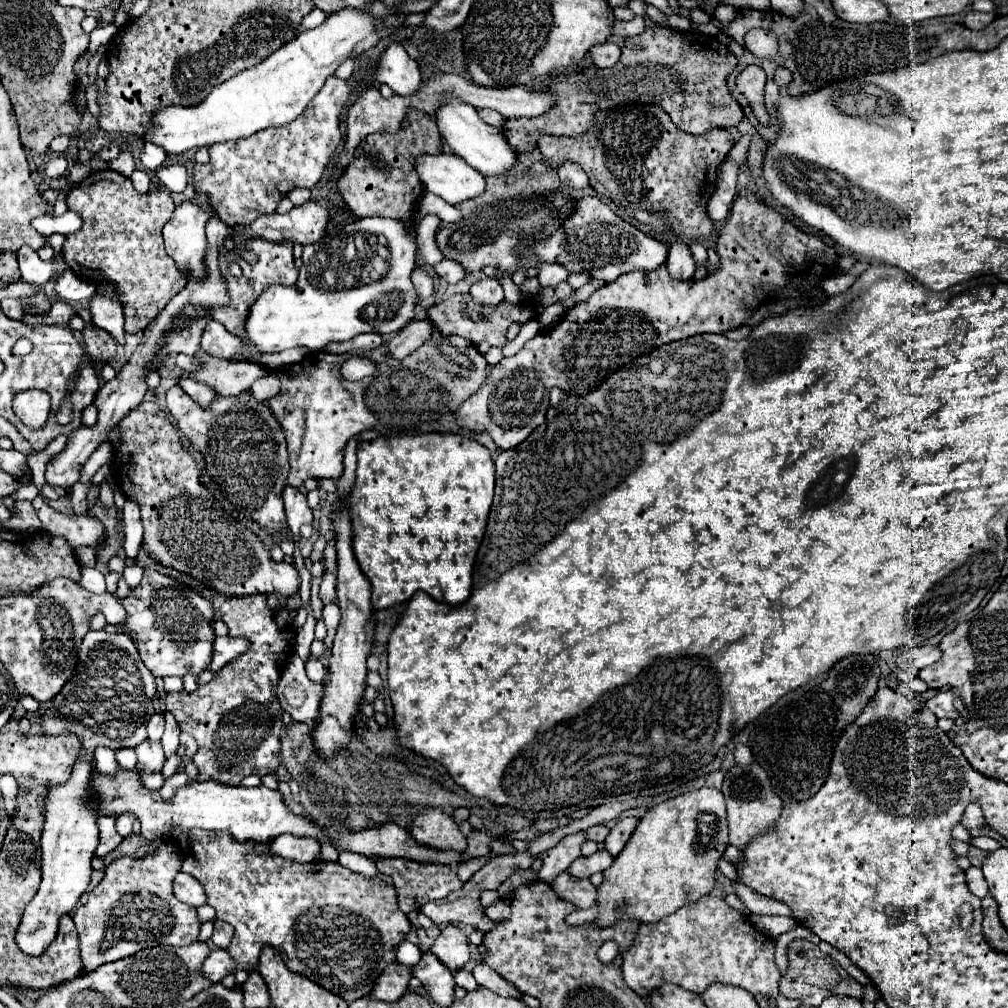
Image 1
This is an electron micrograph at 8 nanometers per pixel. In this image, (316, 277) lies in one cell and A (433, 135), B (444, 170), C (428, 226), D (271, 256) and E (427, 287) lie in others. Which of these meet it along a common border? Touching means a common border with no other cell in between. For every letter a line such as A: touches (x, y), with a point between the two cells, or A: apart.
A: touches (393, 218)
B: touches (439, 197)
C: touches (416, 233)
D: touches (261, 293)
E: touches (413, 283)

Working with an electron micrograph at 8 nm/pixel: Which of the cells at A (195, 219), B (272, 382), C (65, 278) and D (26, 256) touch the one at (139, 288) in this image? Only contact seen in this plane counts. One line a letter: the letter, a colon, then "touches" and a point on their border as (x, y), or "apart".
A: touches (165, 248)
B: apart
C: touches (80, 277)
D: touches (64, 261)

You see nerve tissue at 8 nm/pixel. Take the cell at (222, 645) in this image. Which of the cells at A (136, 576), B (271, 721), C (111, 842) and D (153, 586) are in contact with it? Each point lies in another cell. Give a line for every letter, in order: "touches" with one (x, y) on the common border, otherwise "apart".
A: apart
B: touches (240, 653)
C: apart
D: touches (212, 652)

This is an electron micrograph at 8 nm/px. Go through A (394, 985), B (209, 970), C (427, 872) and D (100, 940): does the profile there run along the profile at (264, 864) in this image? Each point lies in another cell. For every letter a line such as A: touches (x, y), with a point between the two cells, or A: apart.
A: touches (379, 976)
B: touches (232, 958)
C: touches (397, 902)
D: touches (179, 849)

